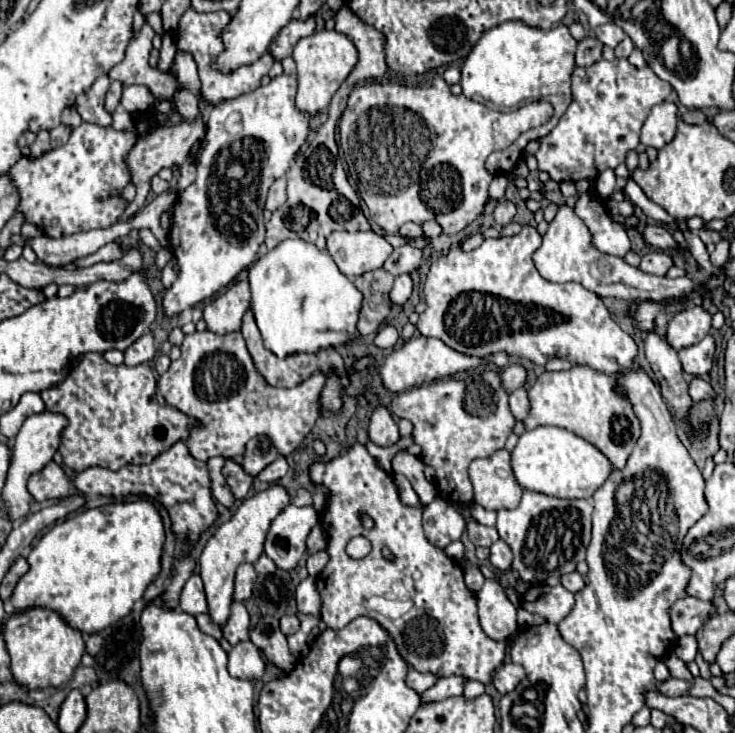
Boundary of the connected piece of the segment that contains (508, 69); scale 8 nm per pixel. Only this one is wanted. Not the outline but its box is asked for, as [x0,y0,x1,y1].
[460,22,576,176]

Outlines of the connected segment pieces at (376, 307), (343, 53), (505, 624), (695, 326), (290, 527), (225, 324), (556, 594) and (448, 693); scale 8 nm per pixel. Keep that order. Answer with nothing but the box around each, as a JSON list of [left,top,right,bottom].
[[354,268,394,336],[292,30,358,116],[476,578,518,640],[666,306,712,350],[264,504,316,570],[204,280,250,334],[522,584,574,624],[420,676,466,704]]

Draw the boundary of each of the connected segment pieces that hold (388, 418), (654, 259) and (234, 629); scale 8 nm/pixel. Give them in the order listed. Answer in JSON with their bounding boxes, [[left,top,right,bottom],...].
[[368,406,400,446],[640,252,674,276],[224,602,250,646]]

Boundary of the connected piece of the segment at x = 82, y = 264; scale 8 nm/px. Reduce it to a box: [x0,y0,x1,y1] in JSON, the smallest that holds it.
[74,242,122,268]

